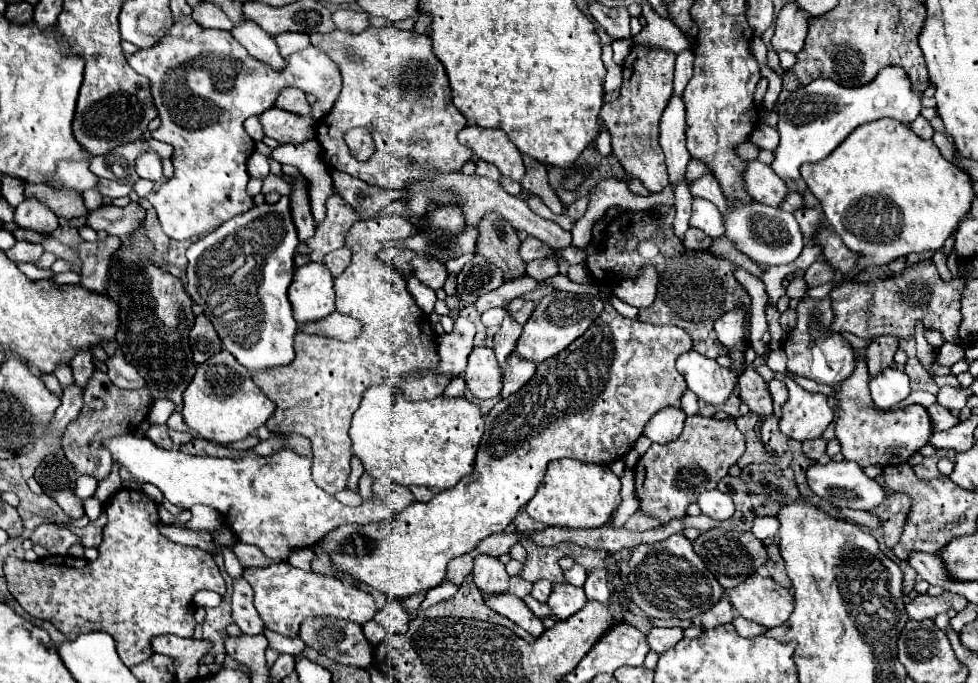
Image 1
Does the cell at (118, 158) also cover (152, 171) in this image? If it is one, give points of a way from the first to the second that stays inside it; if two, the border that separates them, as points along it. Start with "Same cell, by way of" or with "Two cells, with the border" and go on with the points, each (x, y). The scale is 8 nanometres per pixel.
Two cells, with the border (140, 178), (135, 171), (135, 161), (140, 154), (152, 151), (157, 153), (162, 160)

